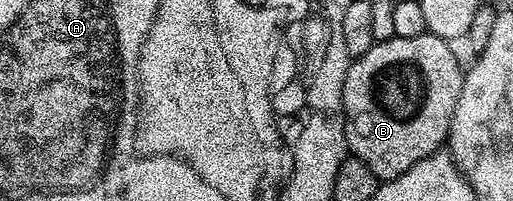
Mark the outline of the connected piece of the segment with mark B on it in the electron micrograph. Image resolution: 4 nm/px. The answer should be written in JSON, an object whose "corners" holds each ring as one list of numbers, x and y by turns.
{"corners":[[426,34,419,38,393,36,390,40,373,43,367,54,350,63,343,82,345,141,349,143,349,152,367,162,378,181,384,182,411,170,415,162,427,158,432,152,442,151,449,138,462,79,463,65,457,61,457,52,448,40]]}

